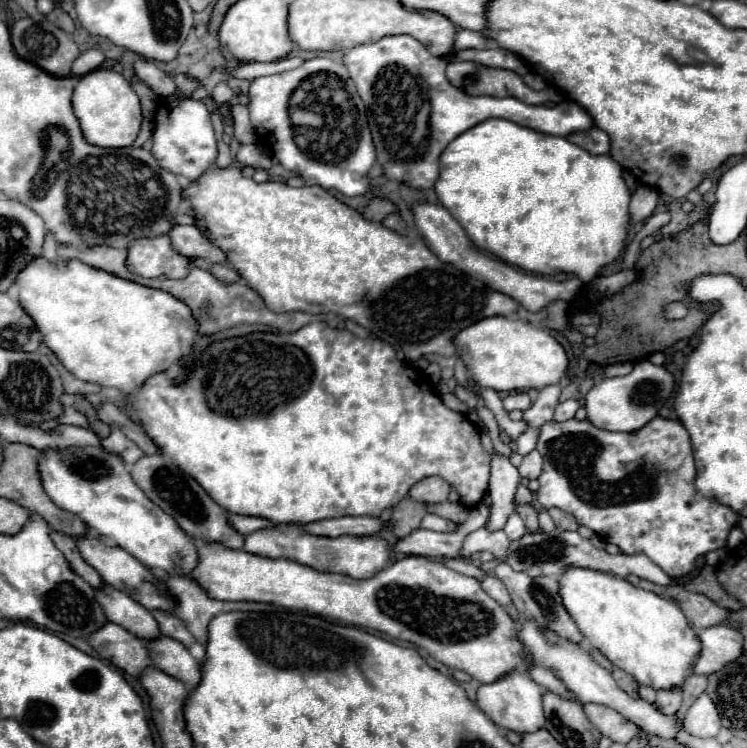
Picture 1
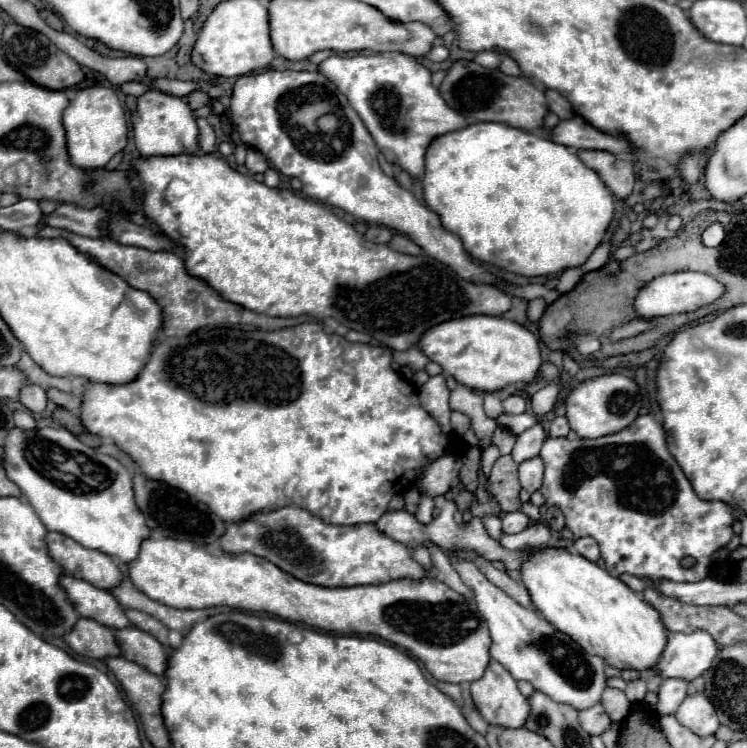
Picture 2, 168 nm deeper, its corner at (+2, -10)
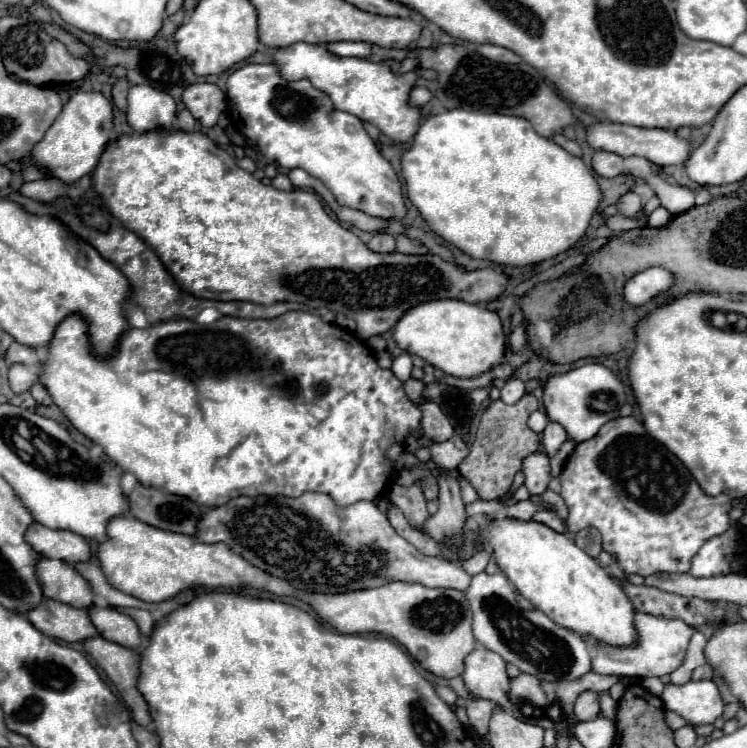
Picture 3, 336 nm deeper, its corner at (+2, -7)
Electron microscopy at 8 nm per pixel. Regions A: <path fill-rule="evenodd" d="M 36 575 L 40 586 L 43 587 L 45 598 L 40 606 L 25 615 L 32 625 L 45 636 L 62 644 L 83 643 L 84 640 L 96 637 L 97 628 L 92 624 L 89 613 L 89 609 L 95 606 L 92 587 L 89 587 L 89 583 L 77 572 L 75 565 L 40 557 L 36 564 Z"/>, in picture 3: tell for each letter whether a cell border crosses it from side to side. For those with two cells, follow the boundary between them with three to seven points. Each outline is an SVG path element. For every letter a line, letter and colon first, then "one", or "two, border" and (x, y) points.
A: two, border (45, 597), (56, 599), (88, 611)

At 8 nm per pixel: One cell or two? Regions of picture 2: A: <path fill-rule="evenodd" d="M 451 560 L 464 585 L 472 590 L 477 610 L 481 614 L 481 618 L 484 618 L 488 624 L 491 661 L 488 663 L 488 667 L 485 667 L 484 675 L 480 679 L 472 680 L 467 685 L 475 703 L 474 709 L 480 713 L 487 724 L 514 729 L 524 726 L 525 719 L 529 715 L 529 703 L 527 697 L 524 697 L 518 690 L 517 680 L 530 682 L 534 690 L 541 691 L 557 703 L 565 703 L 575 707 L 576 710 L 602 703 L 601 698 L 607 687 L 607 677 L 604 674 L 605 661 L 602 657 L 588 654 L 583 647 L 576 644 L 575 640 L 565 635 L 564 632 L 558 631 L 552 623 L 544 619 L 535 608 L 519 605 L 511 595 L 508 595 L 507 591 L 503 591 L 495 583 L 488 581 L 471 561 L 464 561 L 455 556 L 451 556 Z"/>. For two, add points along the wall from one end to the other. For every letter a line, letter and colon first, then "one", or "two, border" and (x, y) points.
A: two, border (491, 660), (499, 662), (516, 680)

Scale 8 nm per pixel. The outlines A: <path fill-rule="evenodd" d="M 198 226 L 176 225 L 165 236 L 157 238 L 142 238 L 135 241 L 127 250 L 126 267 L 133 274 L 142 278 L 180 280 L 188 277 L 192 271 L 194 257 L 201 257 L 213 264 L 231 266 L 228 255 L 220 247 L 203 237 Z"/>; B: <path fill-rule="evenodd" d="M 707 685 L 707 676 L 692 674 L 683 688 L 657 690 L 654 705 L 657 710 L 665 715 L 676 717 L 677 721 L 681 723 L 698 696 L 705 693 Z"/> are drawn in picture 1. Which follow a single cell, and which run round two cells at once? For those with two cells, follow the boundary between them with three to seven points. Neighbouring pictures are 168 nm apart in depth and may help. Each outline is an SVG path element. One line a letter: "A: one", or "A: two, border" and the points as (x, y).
A: two, border (166, 234), (170, 237), (171, 244), (181, 254), (185, 254), (191, 259)
B: two, border (681, 688), (682, 700), (676, 716)

